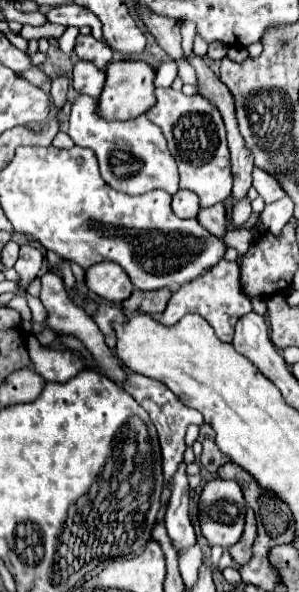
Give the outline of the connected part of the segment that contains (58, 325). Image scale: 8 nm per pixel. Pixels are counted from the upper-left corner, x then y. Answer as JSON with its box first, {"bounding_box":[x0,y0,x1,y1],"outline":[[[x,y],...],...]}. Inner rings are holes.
{"bounding_box":[40,273,126,383],"outline":[[[44,273],[40,277],[42,281],[42,291],[40,291],[40,301],[44,303],[46,311],[48,311],[48,321],[46,321],[46,327],[52,327],[56,333],[62,333],[62,335],[76,335],[84,345],[86,349],[94,355],[96,363],[100,365],[102,371],[106,371],[106,375],[110,375],[116,383],[122,383],[126,379],[126,371],[120,367],[120,361],[114,357],[114,353],[106,347],[104,343],[104,337],[102,337],[102,331],[98,329],[98,325],[92,321],[92,317],[84,311],[84,309],[78,309],[66,295],[64,291],[64,283],[62,283],[62,277],[56,275],[56,273]]]}

